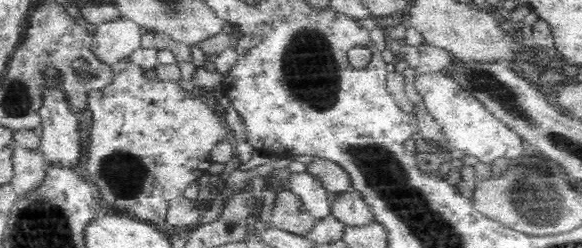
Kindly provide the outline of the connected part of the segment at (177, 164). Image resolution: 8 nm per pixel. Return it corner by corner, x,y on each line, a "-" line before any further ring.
123,59
113,66
114,78
105,88
88,92
88,108
92,112
87,170
90,182
104,204
119,208
131,219
160,227
166,223
169,201
183,196
191,182
205,175
214,162
211,150
226,144
230,131
221,124
220,112
197,92
187,92
171,80
156,80
135,63

